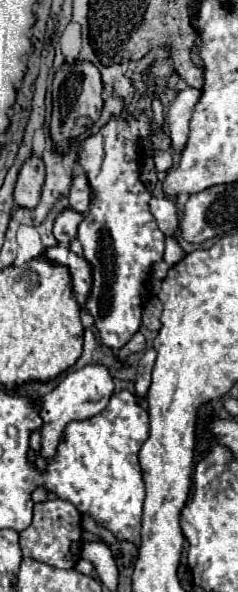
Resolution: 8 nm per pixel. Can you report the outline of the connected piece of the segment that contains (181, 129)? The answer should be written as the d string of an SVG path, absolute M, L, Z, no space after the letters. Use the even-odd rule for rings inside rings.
M186 87L186 89L180 89L176 93L176 99L170 103L166 123L168 123L168 133L170 133L170 139L172 139L172 147L178 149L178 151L182 151L184 145L186 145L188 123L190 123L194 105L200 99L200 93L202 93L200 89Z

